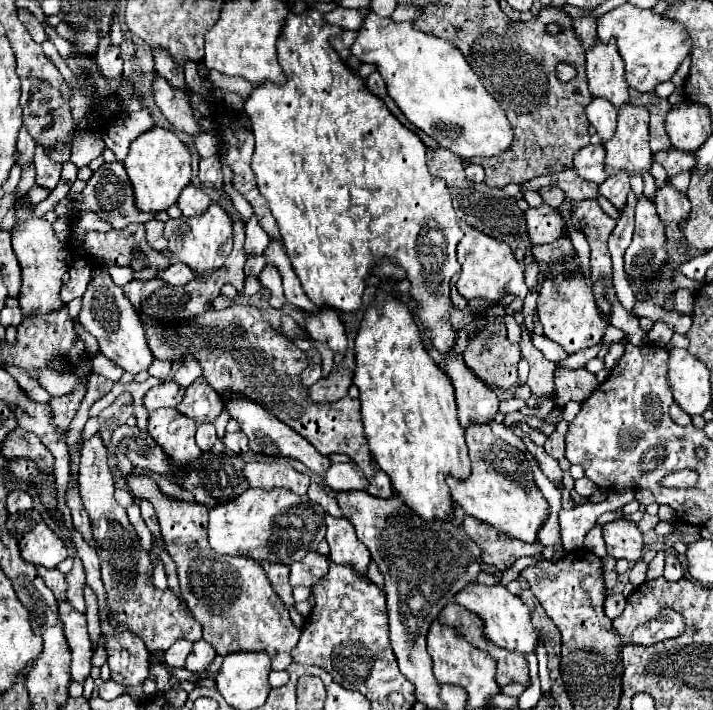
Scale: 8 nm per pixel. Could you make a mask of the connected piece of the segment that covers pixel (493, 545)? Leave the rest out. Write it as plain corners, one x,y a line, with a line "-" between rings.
467,516
463,520
463,528
481,546
483,564
493,564
501,570
509,568
509,564
513,564
521,556
537,556
543,550
543,544
539,540
529,544
517,538
505,538
505,534
497,534
493,526
485,526
473,516

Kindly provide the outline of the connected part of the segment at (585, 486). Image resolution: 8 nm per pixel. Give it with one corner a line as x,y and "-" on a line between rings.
579,478
579,480
575,480
575,492
579,494
579,496
583,496
583,498
589,498
589,496
593,496
595,492
597,492
597,486
589,480
589,478

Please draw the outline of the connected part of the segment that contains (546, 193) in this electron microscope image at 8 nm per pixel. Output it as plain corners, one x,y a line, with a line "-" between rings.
549,186
545,190
539,190
539,194
543,196
543,202
553,208
557,208
565,200
565,194
561,194
561,190
557,190
557,186

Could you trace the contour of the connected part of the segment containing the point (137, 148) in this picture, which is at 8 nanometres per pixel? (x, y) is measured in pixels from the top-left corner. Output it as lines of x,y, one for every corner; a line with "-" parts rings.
151,128
131,142
131,150
125,158
125,170
135,190
135,202
139,210
161,212
177,202
181,190
191,182
191,152
171,130

